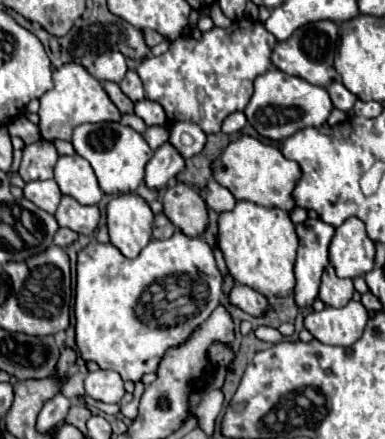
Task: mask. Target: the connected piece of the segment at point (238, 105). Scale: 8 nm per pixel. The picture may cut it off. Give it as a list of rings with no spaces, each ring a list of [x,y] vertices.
[[[242,18],[242,20],[234,22],[230,28],[212,28],[210,32],[204,32],[202,40],[184,38],[184,36],[176,38],[166,54],[146,58],[138,66],[136,72],[144,84],[146,98],[162,104],[162,108],[166,110],[168,122],[190,120],[190,122],[200,124],[206,134],[212,134],[212,132],[220,132],[222,120],[228,114],[246,108],[246,104],[252,96],[254,78],[264,74],[272,66],[270,52],[272,52],[274,44],[276,44],[276,38],[270,32],[266,32],[262,22]]]

